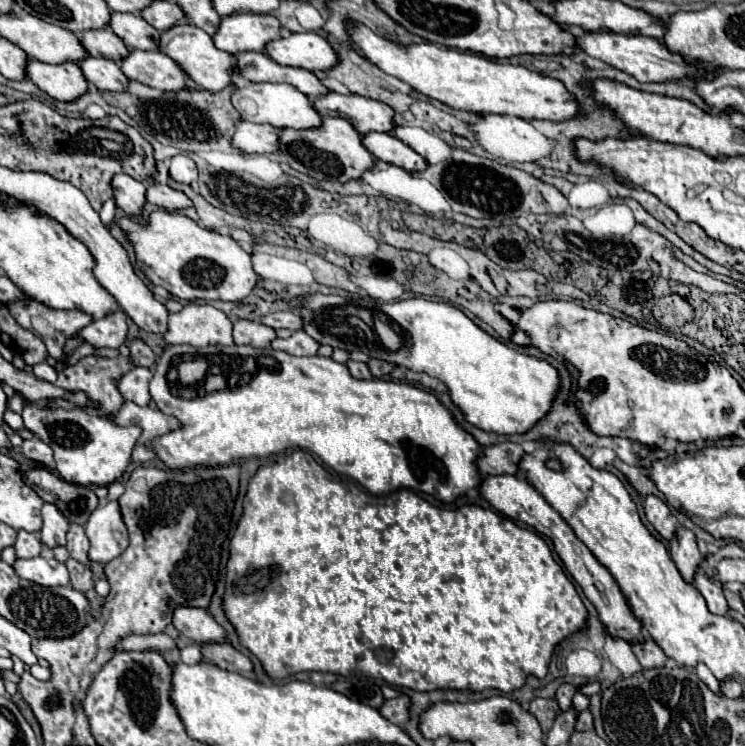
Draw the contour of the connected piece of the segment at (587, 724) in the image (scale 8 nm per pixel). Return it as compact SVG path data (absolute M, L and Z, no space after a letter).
M582 710L582 712L578 714L574 728L576 728L576 730L594 730L594 722L592 722L590 710Z

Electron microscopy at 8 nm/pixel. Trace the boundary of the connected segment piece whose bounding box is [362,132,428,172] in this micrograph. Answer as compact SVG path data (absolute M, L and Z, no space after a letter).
M378 132L364 134L362 136L362 144L378 160L390 162L394 166L402 166L404 170L422 172L428 166L426 160L420 154L416 154L410 146L406 146L404 142L400 142L398 138L394 138L390 134L378 134Z

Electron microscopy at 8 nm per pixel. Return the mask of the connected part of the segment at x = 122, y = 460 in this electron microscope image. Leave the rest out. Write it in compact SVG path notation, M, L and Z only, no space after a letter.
M46 402L26 404L22 410L22 420L34 436L52 448L58 474L66 482L82 486L108 486L118 480L126 472L132 448L142 432L138 426L122 428L106 418L90 416L82 408L62 410L60 406L52 408Z

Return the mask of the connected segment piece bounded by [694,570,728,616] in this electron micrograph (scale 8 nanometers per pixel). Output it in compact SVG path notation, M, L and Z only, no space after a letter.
M702 570L696 572L696 582L694 582L694 586L696 586L698 592L704 596L706 604L708 604L708 610L710 610L712 614L724 616L724 614L728 612L728 604L726 604L726 598L724 598L724 594L722 594L722 588L716 586L716 584L712 584Z

